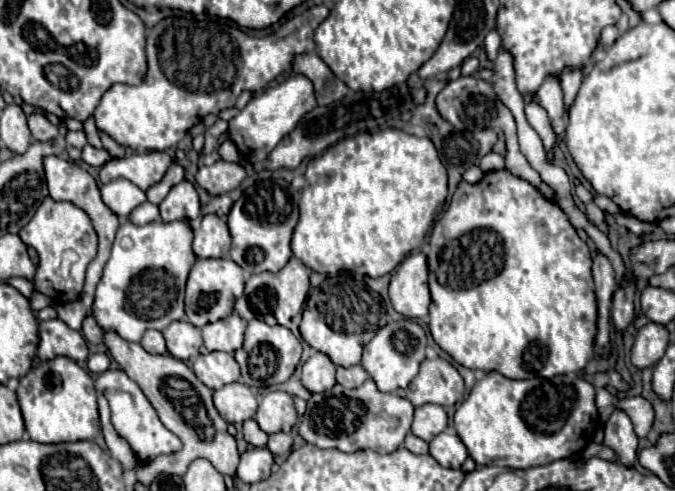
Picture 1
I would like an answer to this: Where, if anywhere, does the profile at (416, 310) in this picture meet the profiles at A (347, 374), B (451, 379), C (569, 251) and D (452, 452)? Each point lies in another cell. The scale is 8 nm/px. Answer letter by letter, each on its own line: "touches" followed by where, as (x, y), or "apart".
A: apart
B: apart
C: touches (428, 284)
D: apart

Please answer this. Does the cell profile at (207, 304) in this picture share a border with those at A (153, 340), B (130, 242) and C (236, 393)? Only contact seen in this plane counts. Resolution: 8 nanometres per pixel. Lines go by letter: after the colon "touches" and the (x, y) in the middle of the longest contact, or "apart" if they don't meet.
A: apart
B: touches (184, 289)
C: apart

